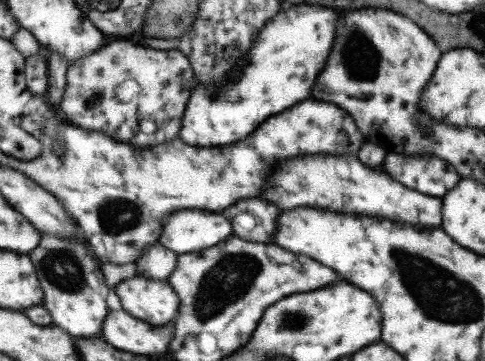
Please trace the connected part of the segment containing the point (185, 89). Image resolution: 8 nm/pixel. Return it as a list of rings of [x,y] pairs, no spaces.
[[[113,42],[101,52],[83,56],[70,65],[67,73],[65,96],[60,112],[66,122],[90,131],[99,131],[115,137],[123,143],[141,147],[153,146],[181,138],[183,114],[189,98],[197,86],[196,73],[191,68],[187,54],[179,50],[155,50],[147,46],[135,46],[131,42]]]

